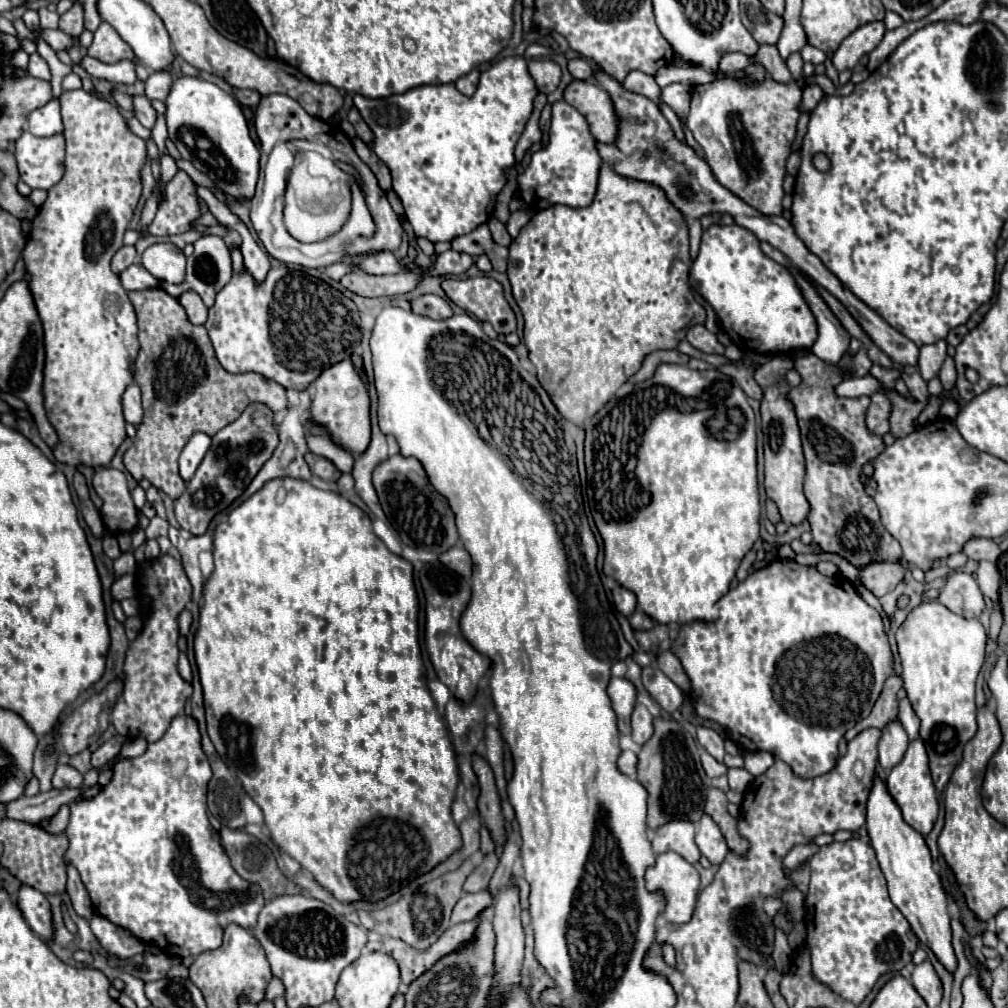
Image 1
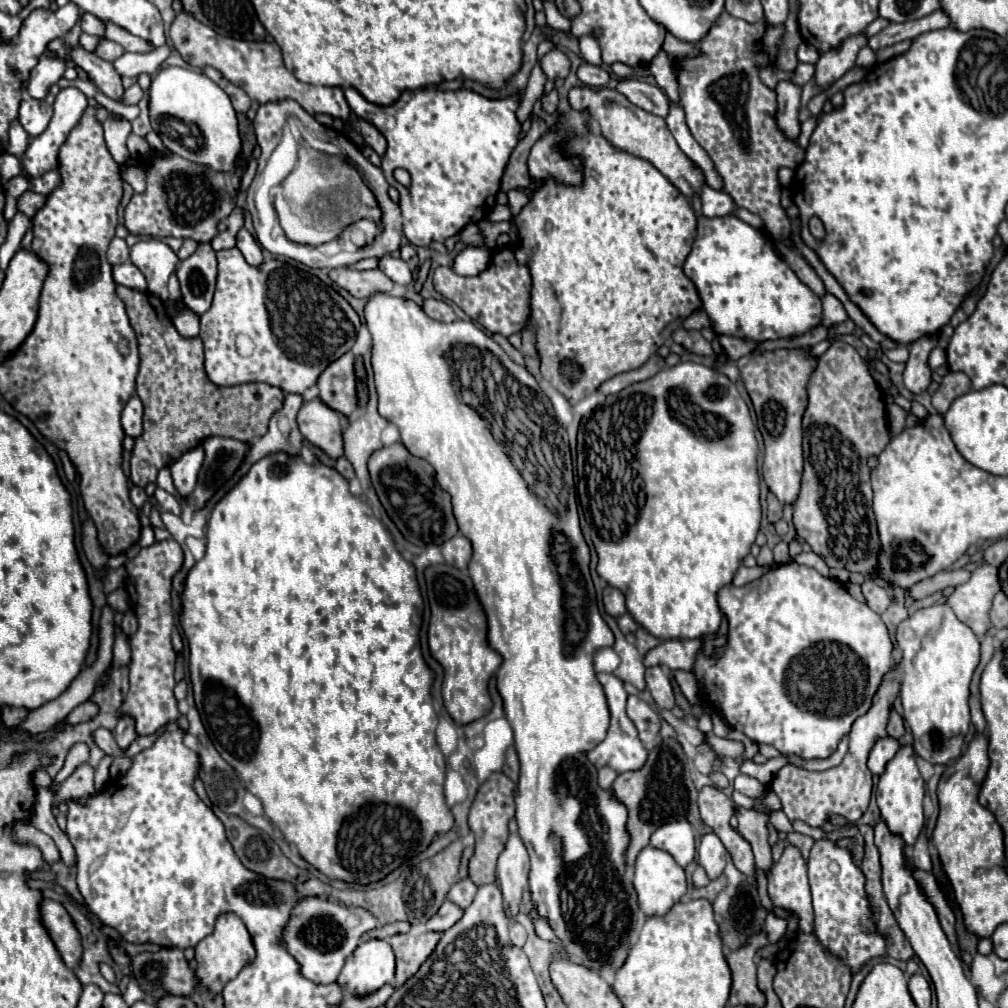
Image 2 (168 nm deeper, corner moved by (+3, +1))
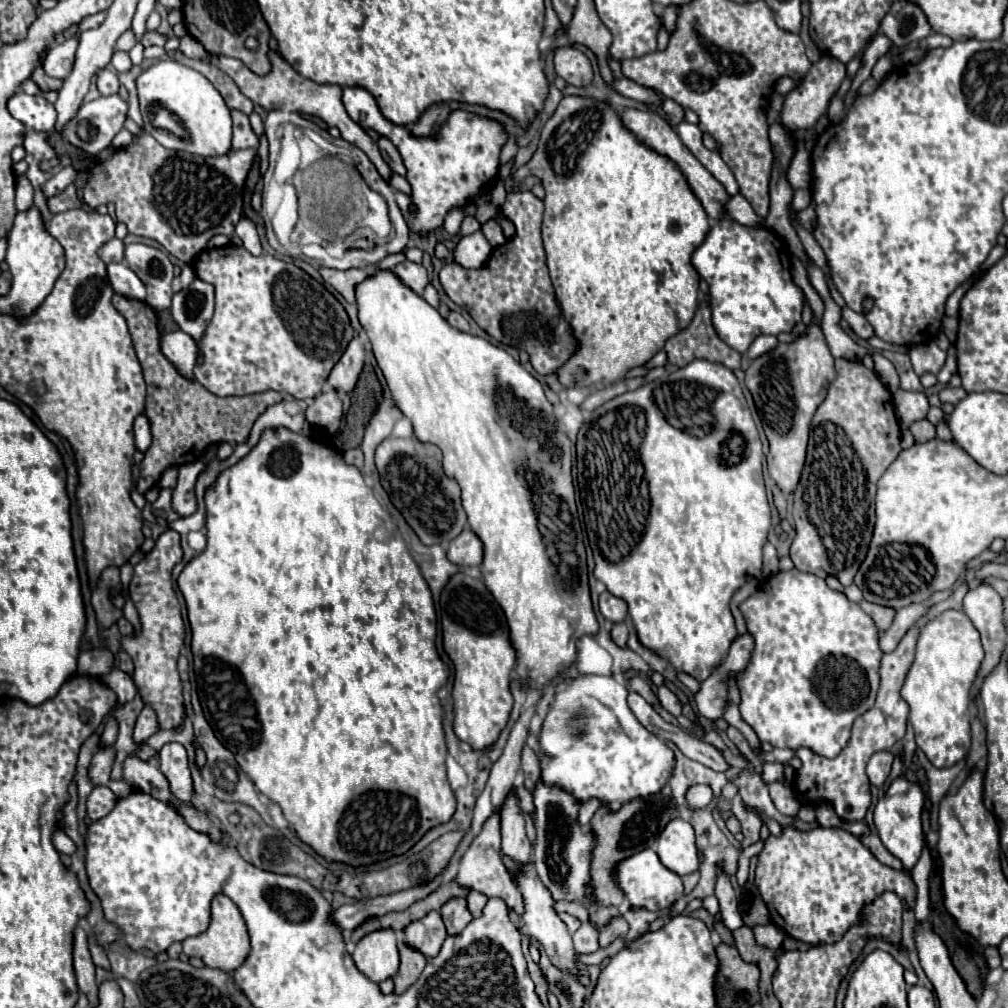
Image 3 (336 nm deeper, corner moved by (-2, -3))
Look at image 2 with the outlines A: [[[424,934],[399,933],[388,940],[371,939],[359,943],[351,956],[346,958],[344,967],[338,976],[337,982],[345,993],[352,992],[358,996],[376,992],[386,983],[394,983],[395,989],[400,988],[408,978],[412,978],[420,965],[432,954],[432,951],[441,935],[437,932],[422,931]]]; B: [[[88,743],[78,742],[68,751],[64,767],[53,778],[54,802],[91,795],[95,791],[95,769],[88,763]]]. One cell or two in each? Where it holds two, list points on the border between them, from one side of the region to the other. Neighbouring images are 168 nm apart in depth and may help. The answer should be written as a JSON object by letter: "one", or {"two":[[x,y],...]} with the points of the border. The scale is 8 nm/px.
{"A":{"two":[[387,940],[394,955],[394,982]]},"B":{"two":[[86,763],[82,763],[55,789]]}}

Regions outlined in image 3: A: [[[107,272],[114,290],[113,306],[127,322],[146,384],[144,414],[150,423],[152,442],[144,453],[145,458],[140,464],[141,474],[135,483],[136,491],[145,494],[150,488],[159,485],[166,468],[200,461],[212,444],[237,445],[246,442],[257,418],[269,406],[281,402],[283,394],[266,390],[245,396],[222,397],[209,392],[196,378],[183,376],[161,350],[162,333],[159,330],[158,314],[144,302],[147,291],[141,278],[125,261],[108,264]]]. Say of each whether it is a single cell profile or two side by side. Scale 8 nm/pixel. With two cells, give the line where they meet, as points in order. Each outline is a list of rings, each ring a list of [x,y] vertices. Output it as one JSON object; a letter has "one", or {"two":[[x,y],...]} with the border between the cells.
{"A":{"two":[[114,293],[120,293],[126,297],[143,301]]}}

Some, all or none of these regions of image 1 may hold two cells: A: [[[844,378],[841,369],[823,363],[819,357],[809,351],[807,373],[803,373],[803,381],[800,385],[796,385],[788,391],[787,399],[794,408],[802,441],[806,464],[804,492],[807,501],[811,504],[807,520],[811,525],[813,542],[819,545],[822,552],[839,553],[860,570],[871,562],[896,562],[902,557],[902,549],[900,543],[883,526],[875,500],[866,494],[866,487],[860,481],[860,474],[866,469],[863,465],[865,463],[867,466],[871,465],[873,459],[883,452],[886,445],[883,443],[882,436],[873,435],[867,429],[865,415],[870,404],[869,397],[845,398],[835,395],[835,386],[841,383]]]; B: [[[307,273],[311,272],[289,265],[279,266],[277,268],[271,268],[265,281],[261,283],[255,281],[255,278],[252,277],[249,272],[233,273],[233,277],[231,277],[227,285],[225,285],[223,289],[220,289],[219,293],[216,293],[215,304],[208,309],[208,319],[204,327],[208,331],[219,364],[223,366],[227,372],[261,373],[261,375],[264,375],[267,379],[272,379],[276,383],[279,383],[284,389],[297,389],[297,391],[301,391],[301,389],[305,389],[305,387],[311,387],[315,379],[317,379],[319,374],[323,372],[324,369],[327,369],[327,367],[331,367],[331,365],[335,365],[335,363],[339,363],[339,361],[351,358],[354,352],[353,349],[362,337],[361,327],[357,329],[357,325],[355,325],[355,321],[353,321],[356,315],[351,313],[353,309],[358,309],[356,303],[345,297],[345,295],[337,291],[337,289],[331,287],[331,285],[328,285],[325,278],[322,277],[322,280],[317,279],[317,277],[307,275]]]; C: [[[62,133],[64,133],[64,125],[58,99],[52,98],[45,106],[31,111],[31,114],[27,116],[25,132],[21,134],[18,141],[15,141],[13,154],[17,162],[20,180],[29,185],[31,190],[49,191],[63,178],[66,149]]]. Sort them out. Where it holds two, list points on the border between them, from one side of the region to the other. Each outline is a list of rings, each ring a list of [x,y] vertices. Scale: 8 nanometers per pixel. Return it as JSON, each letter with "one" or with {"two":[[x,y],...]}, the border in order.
{"A":"one","B":"one","C":{"two":[[25,131],[42,137],[61,134]]}}

